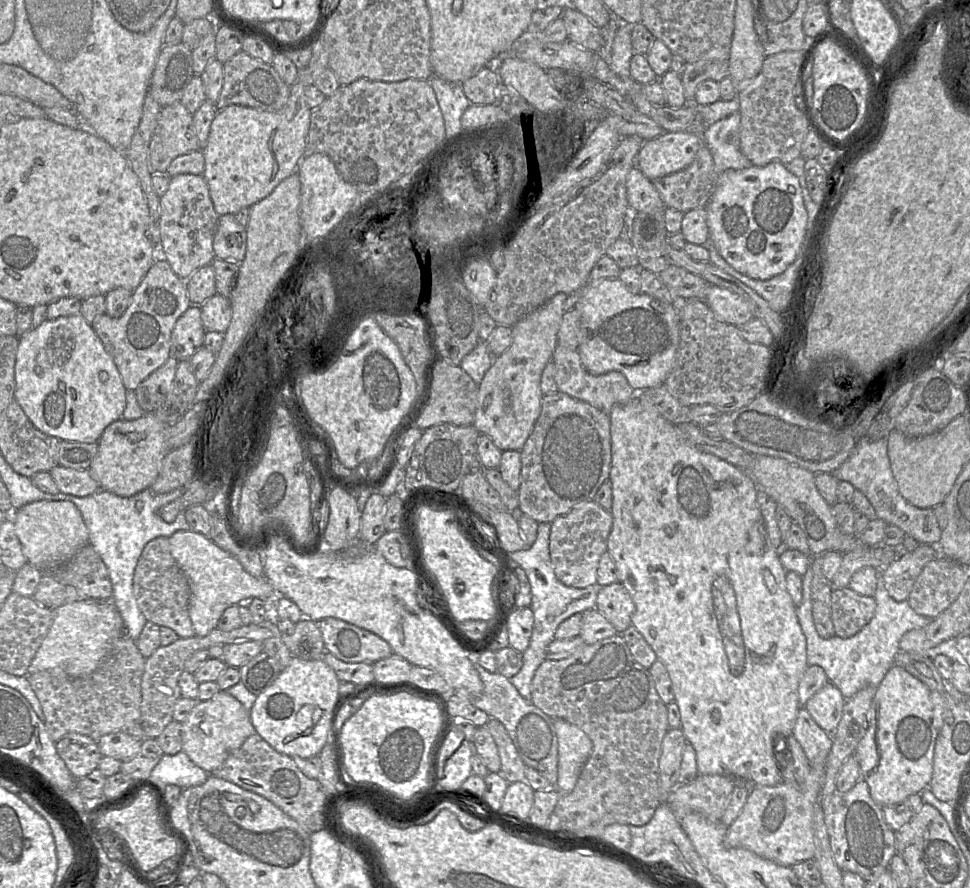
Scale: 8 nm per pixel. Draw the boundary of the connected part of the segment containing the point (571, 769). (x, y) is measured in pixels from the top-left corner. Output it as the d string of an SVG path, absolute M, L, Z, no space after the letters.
M552 718L558 742L557 791L570 793L592 751L592 741L577 726Z

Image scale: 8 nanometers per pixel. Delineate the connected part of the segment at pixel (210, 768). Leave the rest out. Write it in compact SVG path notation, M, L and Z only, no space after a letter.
M222 690L211 699L198 702L181 723L182 750L197 766L211 773L254 733L250 712L235 697Z

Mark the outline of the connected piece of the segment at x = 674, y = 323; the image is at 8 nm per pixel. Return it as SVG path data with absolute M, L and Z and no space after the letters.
M607 278L586 284L579 291L575 308L580 313L577 352L589 373L621 372L636 393L664 385L680 343L677 305L633 294L618 278Z

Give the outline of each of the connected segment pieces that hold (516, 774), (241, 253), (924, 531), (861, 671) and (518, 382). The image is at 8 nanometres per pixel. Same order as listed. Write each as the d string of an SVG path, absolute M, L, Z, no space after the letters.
M490 718L486 728L491 733L497 745L501 760L500 774L508 783L525 781L526 765L518 752L504 725L496 718Z
M233 214L220 216L213 239L215 257L241 263L245 258L246 245L246 227L240 225Z
M866 436L858 440L849 458L831 474L838 481L847 481L855 489L861 491L872 504L878 519L887 524L895 525L905 532L909 540L917 544L938 546L942 529L932 508L918 508L907 502L898 489L893 476L887 453L887 440L871 440Z
M809 566L802 576L802 600L796 607L799 624L806 637L806 658L808 665L821 667L828 680L836 686L845 700L852 698L867 686L878 686L887 671L894 665L899 653L899 643L907 632L925 629L931 619L916 613L907 601L897 602L887 592L881 579L873 598L876 601L875 614L871 621L850 638L821 638L815 628L812 615L811 586L813 572Z
M558 293L544 305L520 319L512 326L512 343L510 347L495 358L478 385L477 406L473 426L480 434L487 435L501 451L521 451L535 422L541 413L543 393L540 388L541 375L546 365L551 362L553 352L558 345L557 333L564 315L563 304L568 295Z

